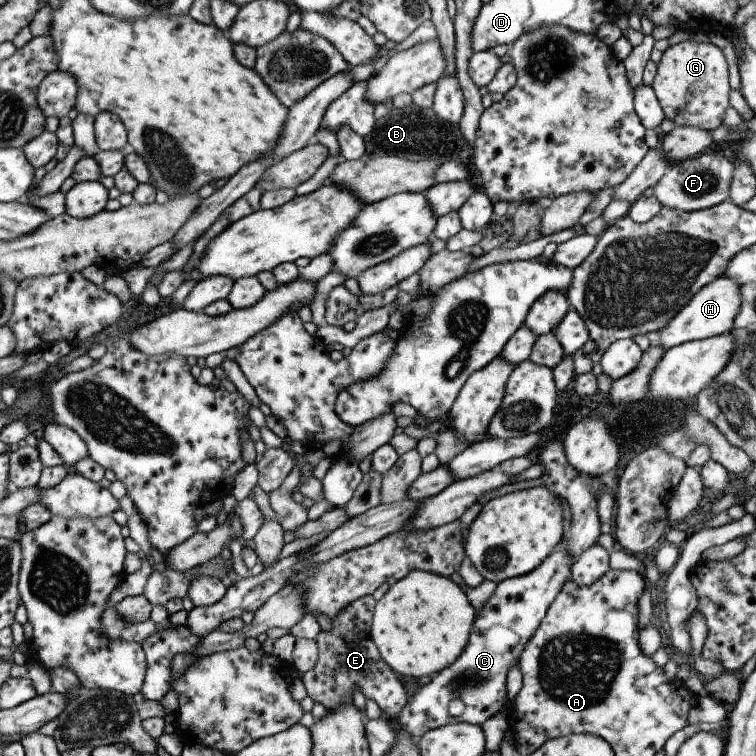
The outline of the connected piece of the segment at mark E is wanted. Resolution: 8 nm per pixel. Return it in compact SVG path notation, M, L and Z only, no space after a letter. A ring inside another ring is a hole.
M371 595L347 604L343 612L337 612L337 616L331 619L331 628L317 634L314 640L317 662L311 670L299 676L307 697L313 703L318 702L333 712L339 704L352 702L352 694L355 688L359 688L366 700L373 700L377 704L386 719L396 718L407 703L407 692L401 680L383 663L369 637L375 604Z

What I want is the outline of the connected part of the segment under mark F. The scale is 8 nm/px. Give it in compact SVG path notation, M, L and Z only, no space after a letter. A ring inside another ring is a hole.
M709 153L693 156L682 162L669 163L657 184L653 186L653 196L662 207L683 212L701 211L728 199L729 182L733 166L726 153Z

